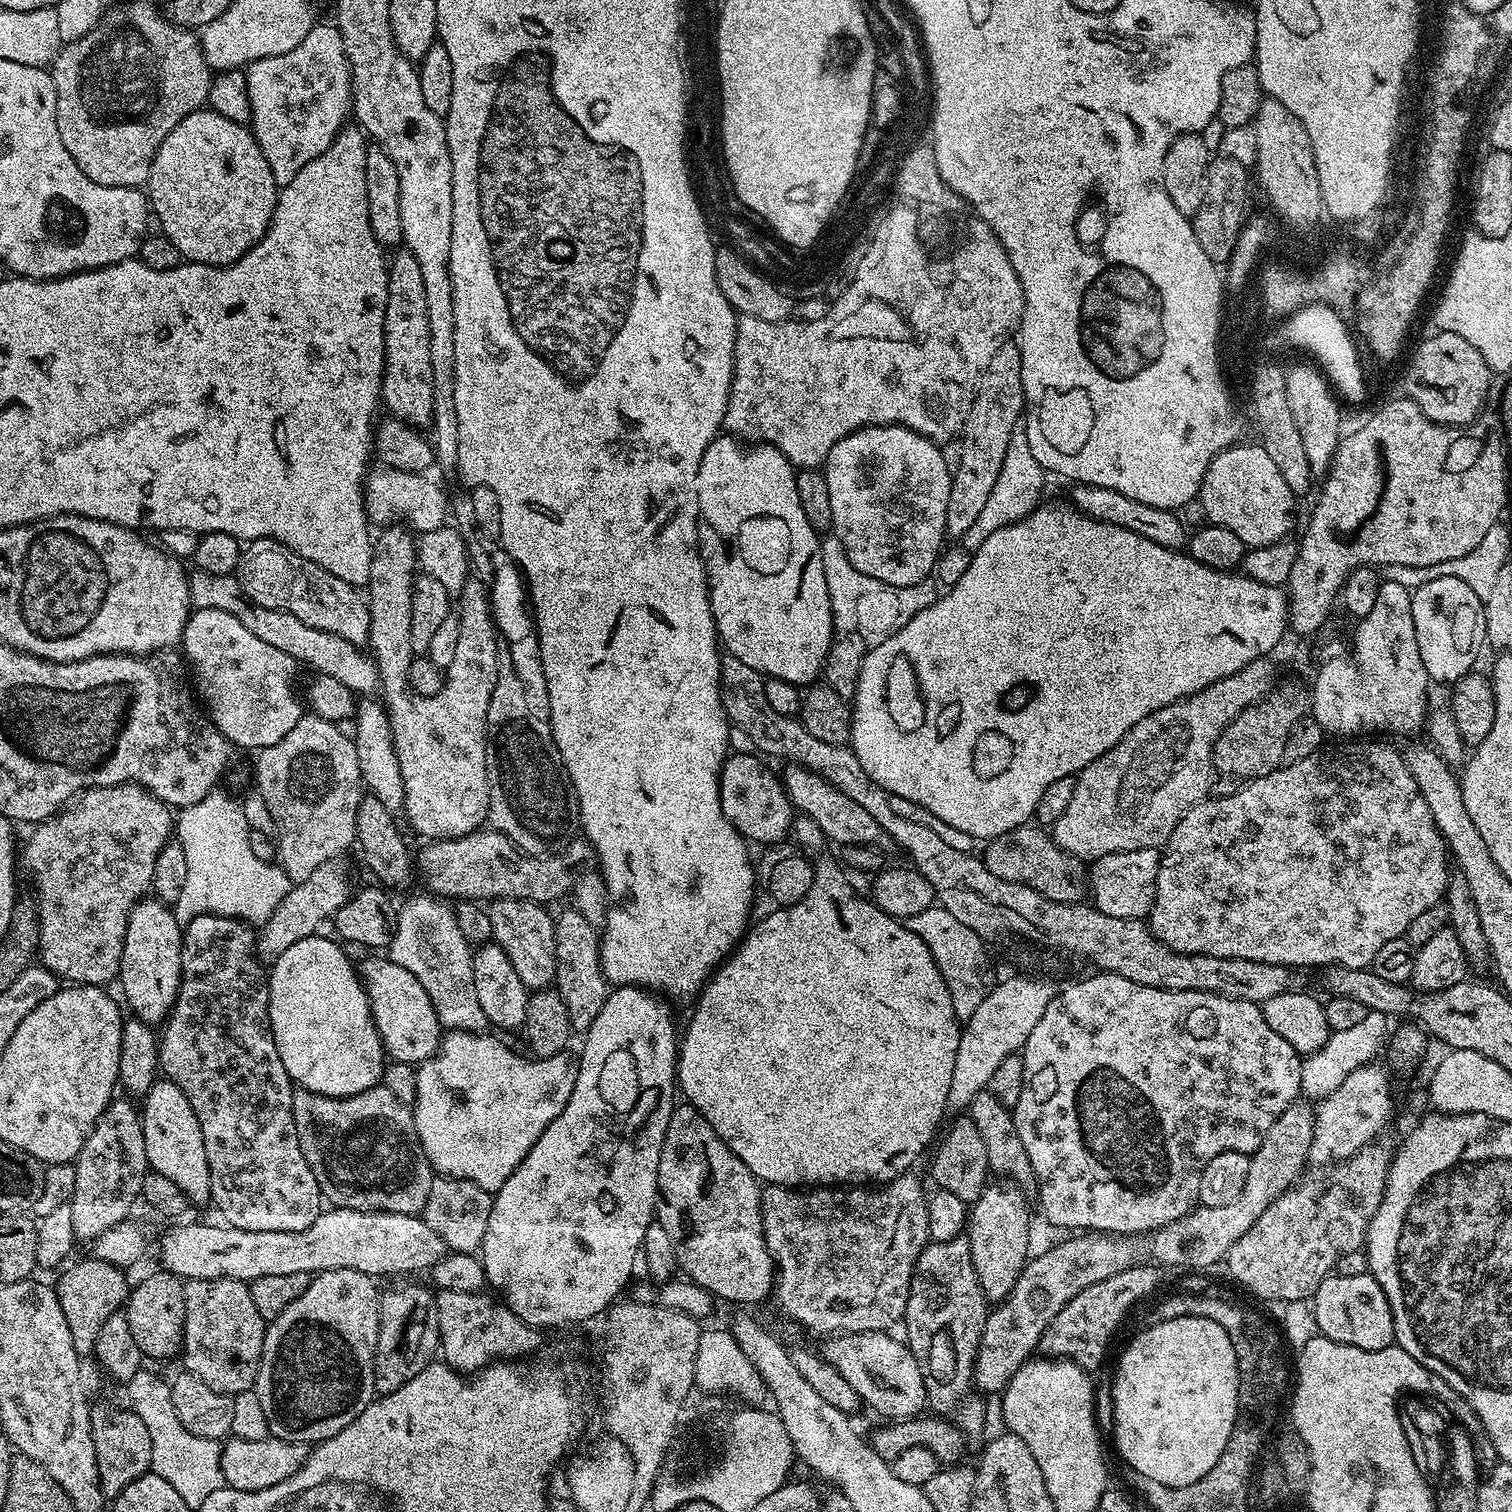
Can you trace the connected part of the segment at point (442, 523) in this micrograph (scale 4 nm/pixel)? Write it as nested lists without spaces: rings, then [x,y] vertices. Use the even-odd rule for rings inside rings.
[[[392,469],[379,471],[369,473],[363,487],[365,496],[364,511],[373,525],[390,526],[404,522],[400,520],[409,520],[411,526],[416,528],[417,533],[420,534],[447,527],[450,520],[449,501],[445,500],[443,490],[436,483],[428,480],[427,475],[416,472],[394,471]]]

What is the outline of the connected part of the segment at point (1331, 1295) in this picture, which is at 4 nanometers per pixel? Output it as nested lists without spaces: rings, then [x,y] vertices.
[[[1369,1273],[1354,1277],[1342,1277],[1337,1274],[1327,1276],[1316,1287],[1310,1305],[1316,1316],[1319,1335],[1339,1344],[1358,1346],[1371,1352],[1393,1347],[1396,1339],[1394,1314],[1390,1310],[1390,1302],[1382,1286],[1378,1286],[1378,1282]]]

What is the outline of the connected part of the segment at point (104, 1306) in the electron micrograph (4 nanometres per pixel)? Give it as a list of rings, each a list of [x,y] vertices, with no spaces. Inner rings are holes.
[[[89,1258],[73,1268],[65,1267],[59,1273],[60,1281],[54,1284],[57,1300],[61,1304],[69,1324],[70,1334],[73,1335],[74,1350],[81,1358],[93,1353],[96,1346],[96,1335],[100,1332],[102,1322],[110,1318],[110,1314],[121,1311],[125,1307],[130,1291],[130,1280],[124,1277],[125,1269],[118,1264],[105,1260]]]

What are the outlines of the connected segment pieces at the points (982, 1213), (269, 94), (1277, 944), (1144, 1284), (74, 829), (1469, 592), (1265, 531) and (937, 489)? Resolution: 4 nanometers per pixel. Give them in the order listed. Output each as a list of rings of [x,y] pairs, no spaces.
[[[992,1182],[984,1189],[979,1200],[970,1208],[970,1223],[966,1235],[978,1282],[989,1302],[1005,1300],[1018,1282],[1018,1274],[1029,1259],[1028,1206],[1019,1187],[1008,1182]]]
[[[317,23],[302,38],[294,50],[290,50],[281,56],[267,56],[261,60],[247,65],[248,93],[250,94],[250,106],[252,118],[250,131],[256,137],[258,146],[268,162],[274,174],[277,185],[288,184],[318,154],[322,154],[334,142],[336,133],[345,127],[344,119],[350,116],[352,103],[352,72],[348,69],[348,59],[344,49],[344,40],[340,37],[340,29],[335,23]]]
[[[1368,738],[1365,744],[1340,742],[1337,748],[1325,746],[1320,751],[1302,758],[1302,762],[1284,764],[1262,778],[1254,778],[1229,796],[1205,798],[1184,817],[1170,834],[1160,852],[1156,897],[1146,923],[1161,942],[1172,952],[1182,955],[1213,955],[1215,958],[1250,959],[1254,962],[1283,964],[1291,970],[1319,966],[1342,968],[1368,968],[1374,954],[1386,946],[1386,942],[1401,939],[1407,933],[1410,922],[1445,899],[1450,877],[1450,851],[1426,806],[1426,798],[1418,790],[1403,755],[1388,744]]]
[[[1155,1263],[1139,1264],[1130,1269],[1121,1270],[1118,1274],[1114,1274],[1109,1280],[1098,1282],[1094,1286],[1086,1286],[1086,1290],[1082,1290],[1074,1298],[1070,1298],[1070,1302],[1066,1302],[1066,1306],[1062,1306],[1062,1310],[1058,1310],[1058,1314],[1054,1318],[1054,1322],[1050,1322],[1050,1326],[1042,1334],[1040,1339],[1039,1351],[1048,1358],[1059,1358],[1061,1360],[1073,1360],[1077,1366],[1085,1370],[1093,1370],[1104,1360],[1104,1355],[1108,1352],[1108,1343],[1112,1340],[1112,1335],[1116,1332],[1116,1327],[1124,1320],[1124,1315],[1139,1302],[1143,1296],[1148,1296],[1160,1284],[1161,1269]]]
[[[131,782],[126,784],[115,784],[109,788],[93,788],[91,786],[83,789],[75,797],[74,805],[63,809],[59,814],[41,820],[35,825],[36,828],[28,836],[24,844],[24,864],[32,875],[32,884],[36,887],[34,901],[36,907],[37,922],[40,924],[38,934],[38,960],[43,967],[49,968],[57,978],[64,982],[71,982],[73,985],[94,984],[97,986],[107,985],[107,980],[115,981],[120,974],[120,959],[124,949],[124,935],[128,929],[128,919],[134,905],[145,899],[146,893],[152,887],[154,878],[154,862],[158,862],[158,854],[162,846],[167,844],[174,832],[174,812],[169,805],[164,804],[153,792],[143,788],[140,784]]]
[[[1442,576],[1428,581],[1412,592],[1412,613],[1414,614],[1414,634],[1418,638],[1418,654],[1422,654],[1422,666],[1426,666],[1433,681],[1455,682],[1467,676],[1477,667],[1476,659],[1486,648],[1488,631],[1484,617],[1484,600],[1463,581],[1454,576]]]
[[[1259,443],[1243,444],[1226,448],[1212,459],[1198,499],[1211,523],[1234,530],[1245,546],[1254,549],[1278,543],[1291,533],[1294,497],[1270,454]]]
[[[885,424],[848,433],[828,455],[826,475],[830,486],[830,510],[834,510],[832,528],[840,537],[850,562],[862,570],[862,574],[890,586],[910,586],[933,575],[936,559],[946,544],[946,506],[950,502],[954,475],[940,448],[939,443],[919,436],[914,430],[901,428],[899,424]]]

